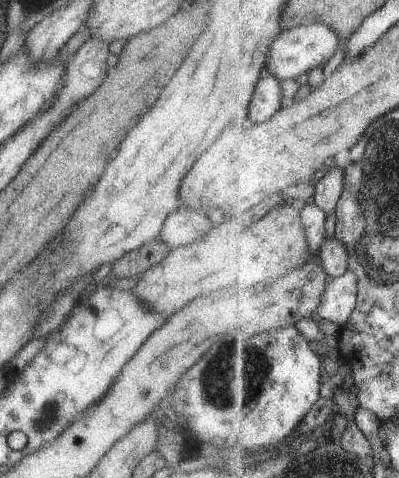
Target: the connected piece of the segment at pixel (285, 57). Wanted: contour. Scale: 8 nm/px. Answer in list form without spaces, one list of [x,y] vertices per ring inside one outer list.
[[[314,21],[310,24],[293,25],[286,31],[282,31],[272,42],[264,72],[272,74],[280,82],[284,79],[298,79],[301,75],[306,76],[317,64],[325,64],[329,61],[336,54],[338,45],[342,43],[343,40],[326,23]]]

